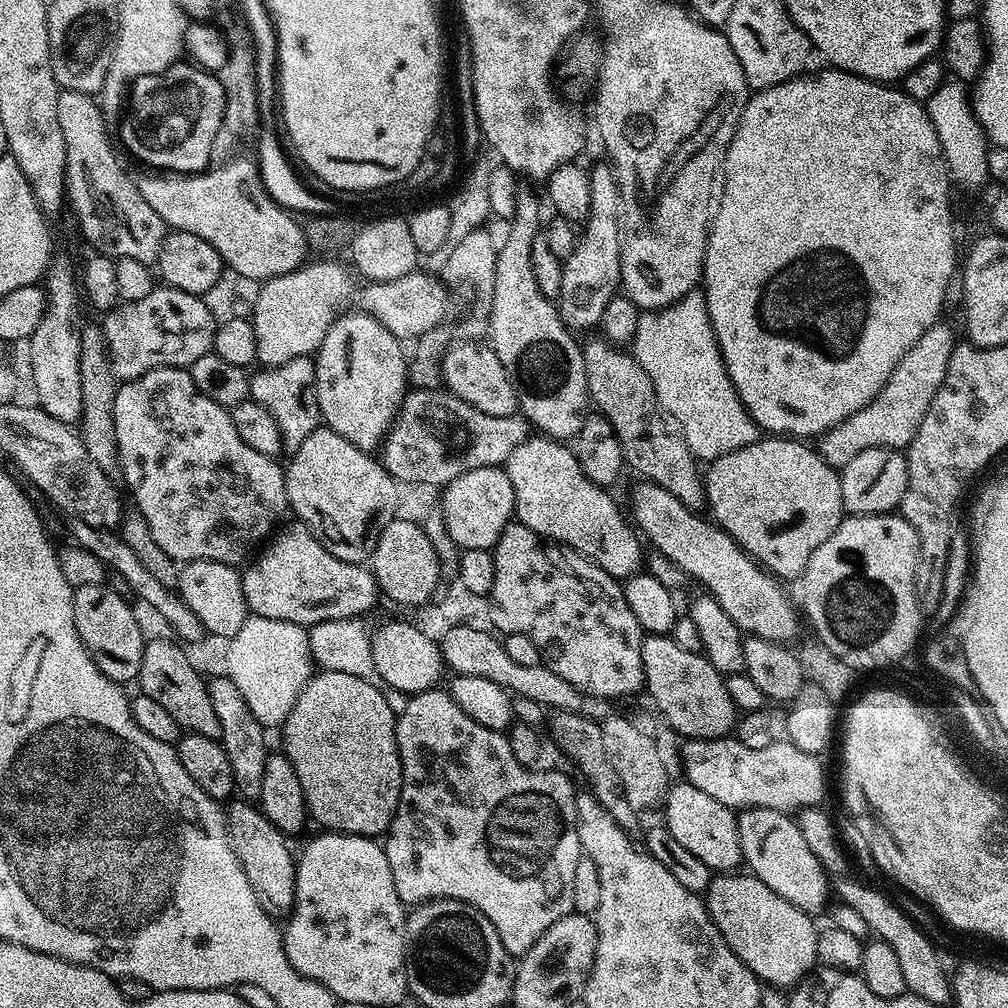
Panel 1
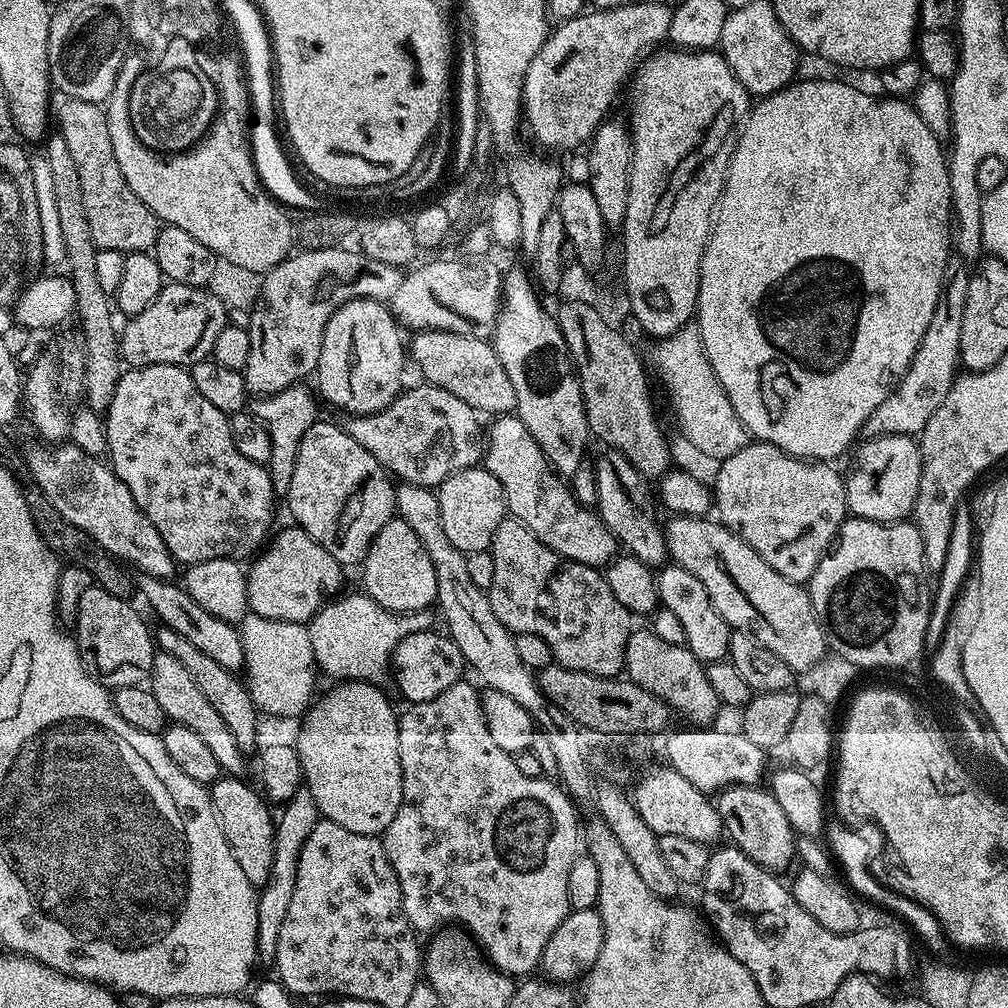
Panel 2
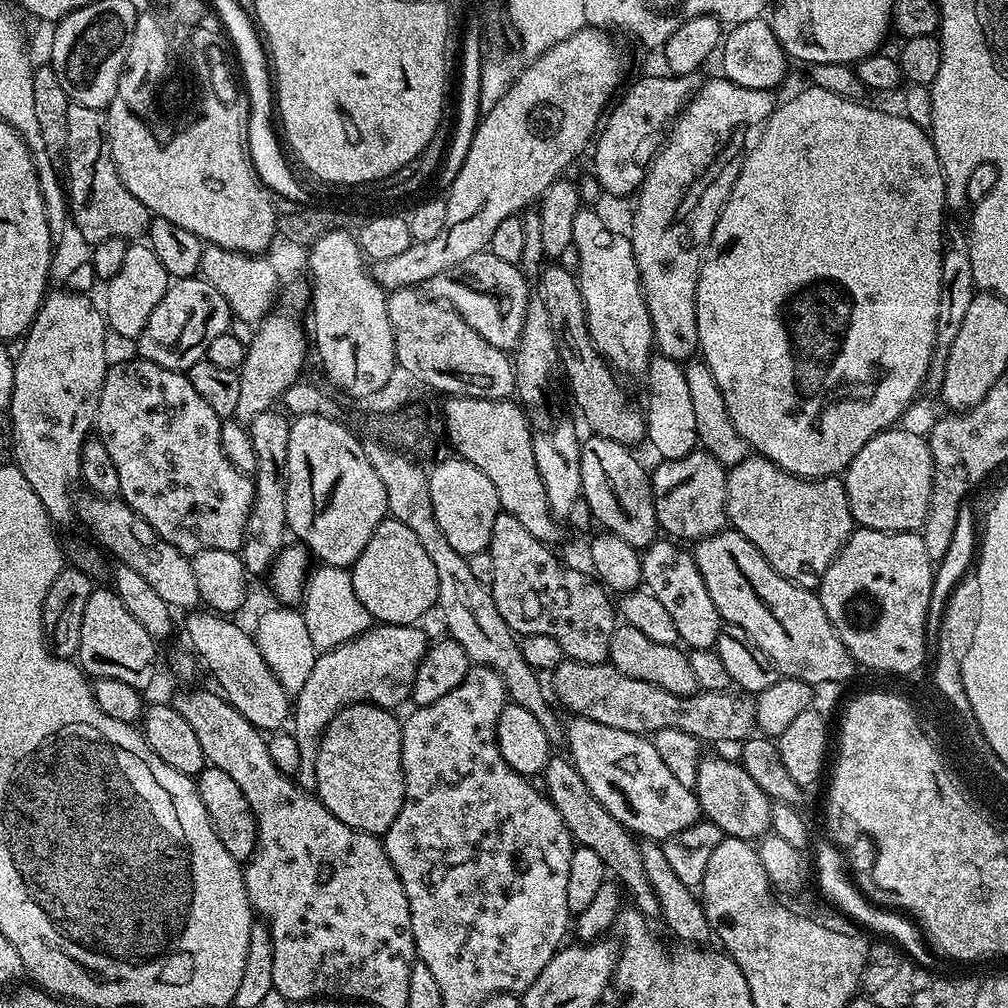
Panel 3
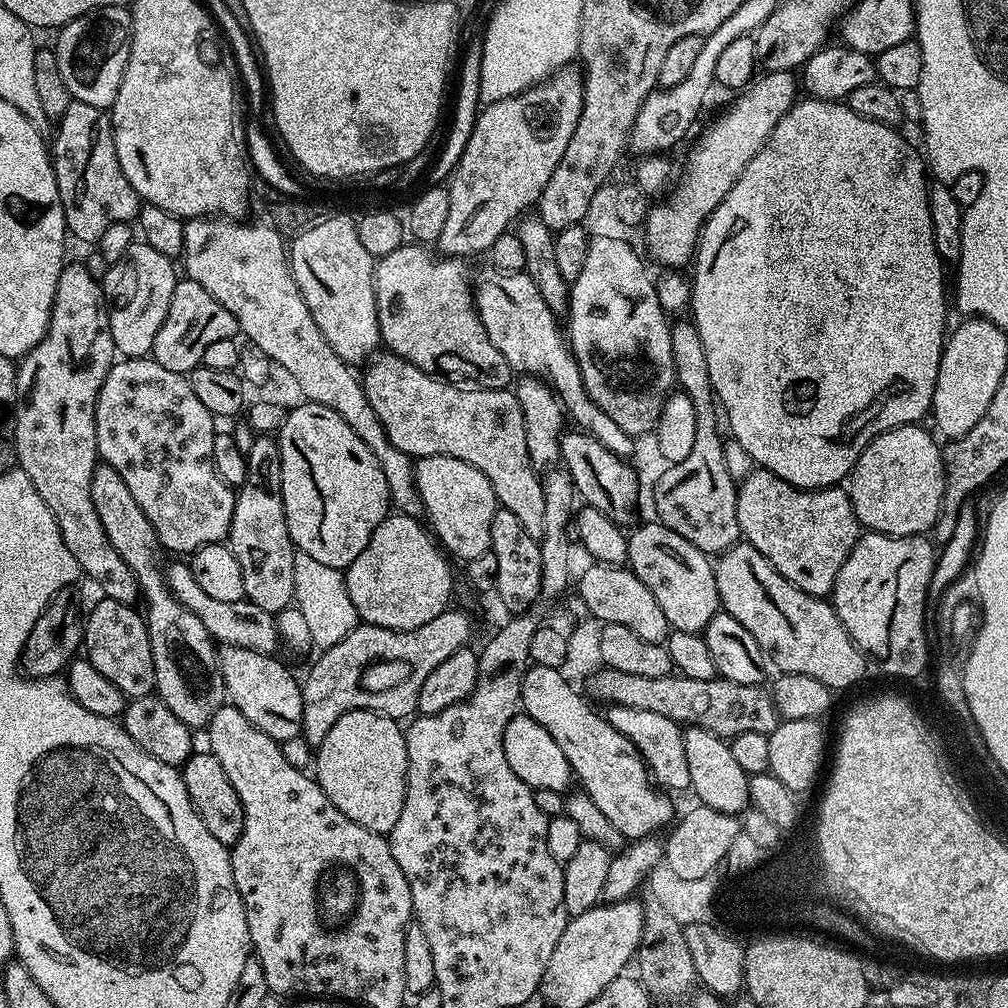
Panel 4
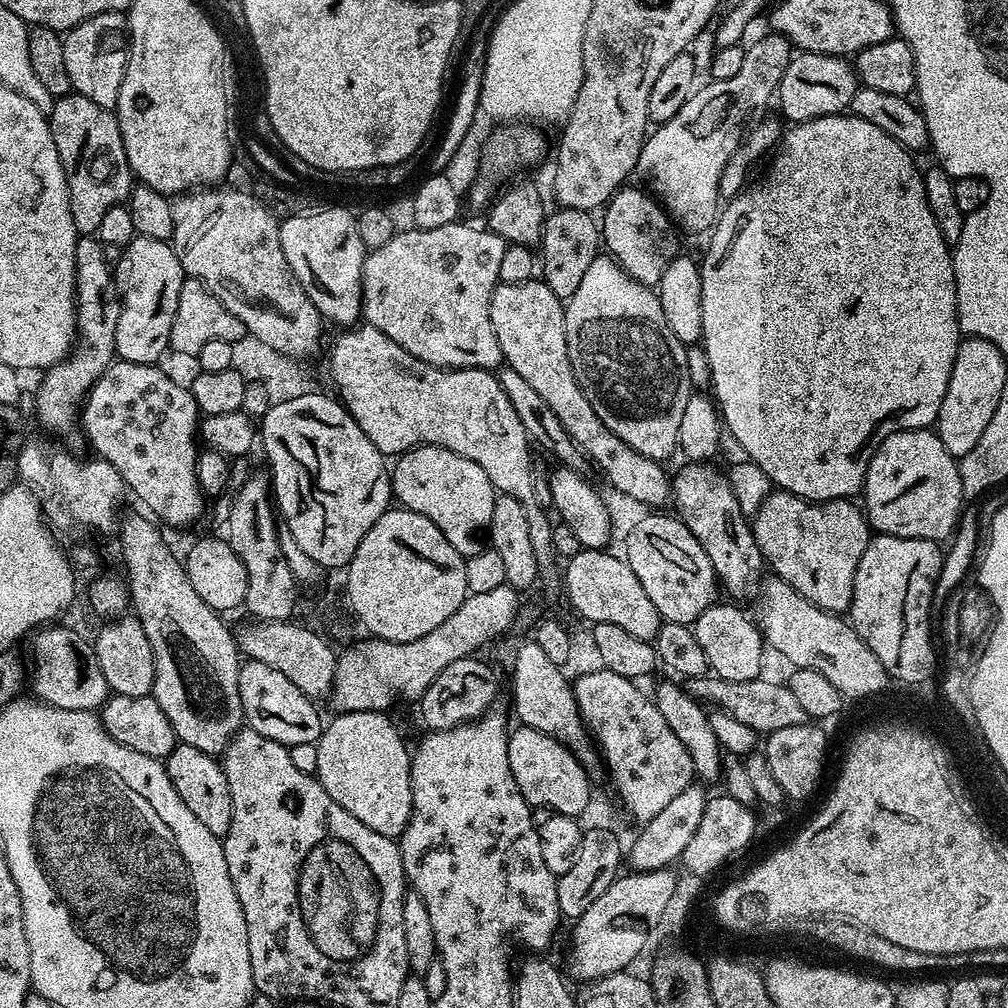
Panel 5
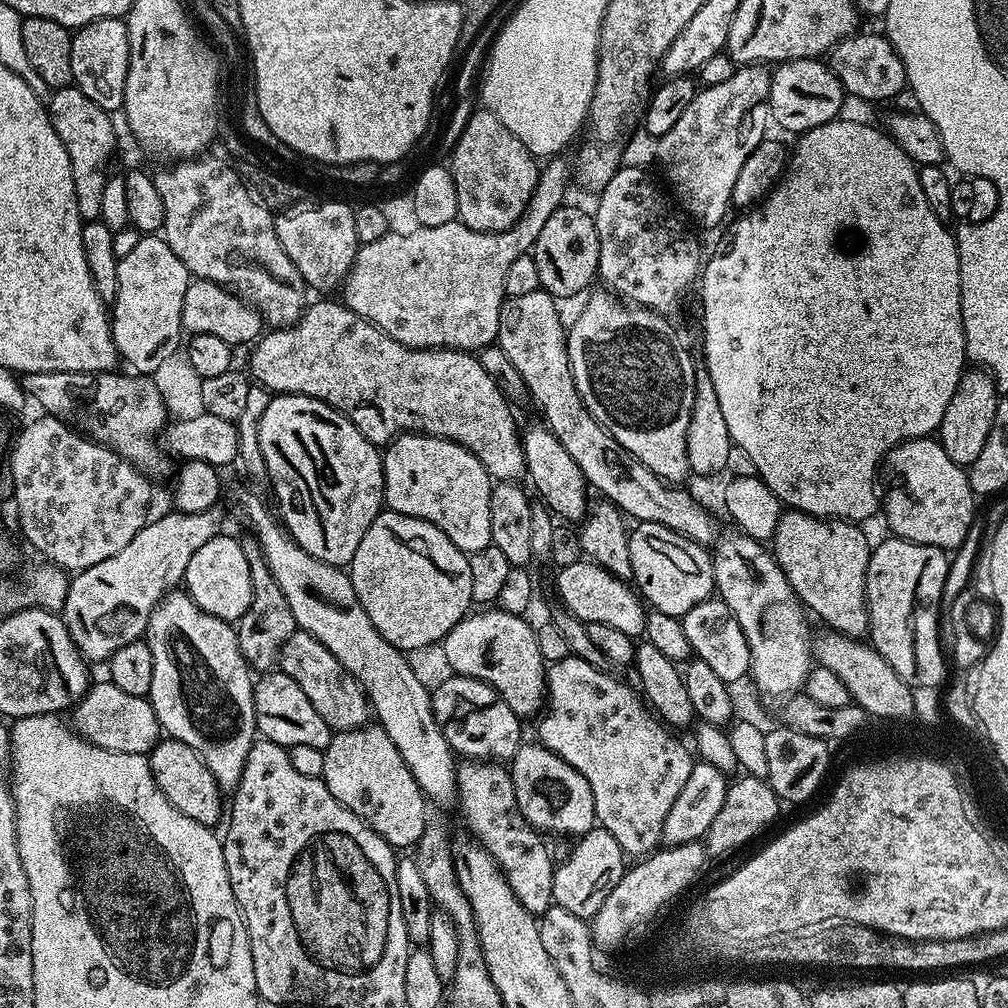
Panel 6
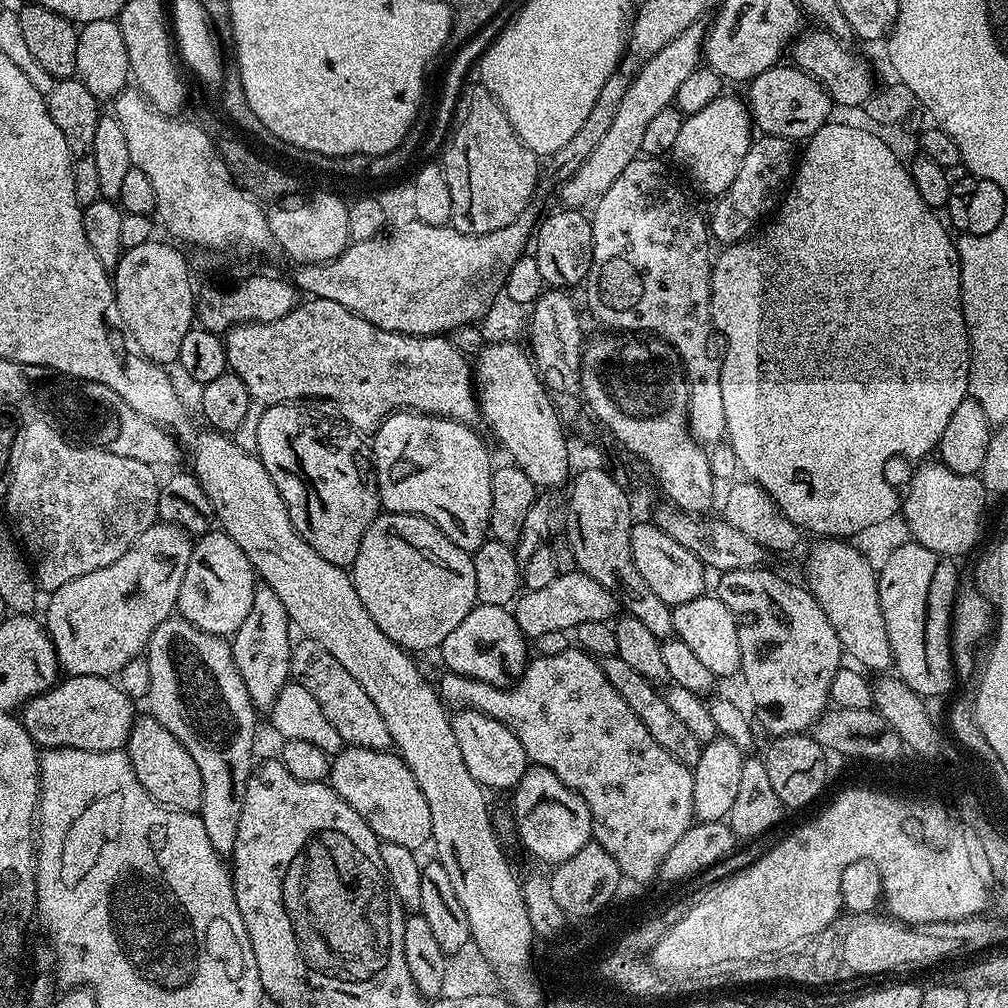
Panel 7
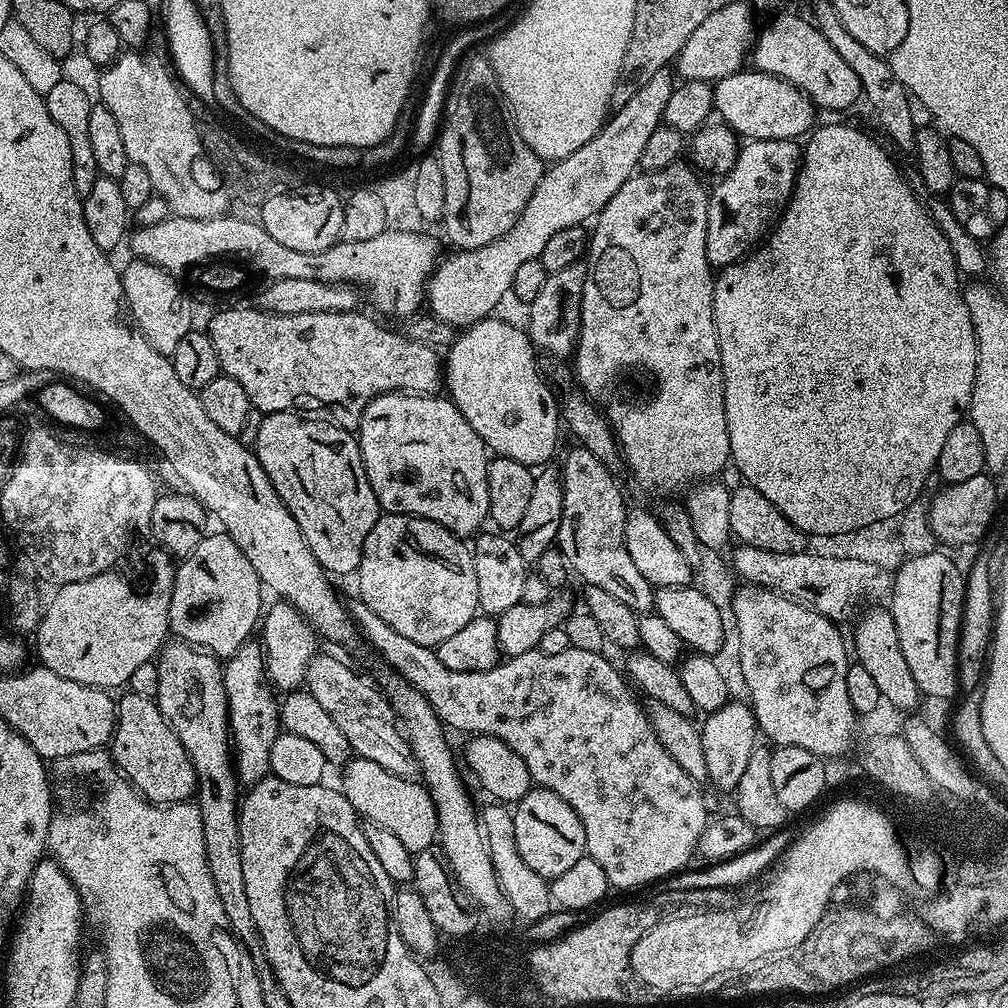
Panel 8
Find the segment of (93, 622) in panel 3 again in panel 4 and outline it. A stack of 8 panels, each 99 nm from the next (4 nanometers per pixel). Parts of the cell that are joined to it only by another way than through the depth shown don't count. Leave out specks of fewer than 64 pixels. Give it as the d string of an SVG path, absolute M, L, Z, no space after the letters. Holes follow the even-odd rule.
M107 598L100 601L89 611L84 625L83 655L118 690L122 690L125 697L153 695L156 686L154 674L154 654L150 650L148 626L143 615L136 613L137 609L130 604L114 602Z

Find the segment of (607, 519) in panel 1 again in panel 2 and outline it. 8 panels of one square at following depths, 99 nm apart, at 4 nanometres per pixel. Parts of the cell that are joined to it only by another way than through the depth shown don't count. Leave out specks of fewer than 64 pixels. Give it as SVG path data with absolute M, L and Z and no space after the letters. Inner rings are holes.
M500 414L495 417L492 425L486 428L486 447L482 457L483 467L487 468L498 482L502 482L504 491L504 501L508 503L508 512L517 520L521 520L550 550L554 550L559 556L566 560L573 560L575 564L585 564L597 570L608 567L608 563L615 560L618 555L618 543L614 533L612 533L600 517L596 510L582 506L578 498L573 494L571 487L554 471L549 464L546 454L534 442L534 438L526 430L526 426L520 421L520 417L515 414Z

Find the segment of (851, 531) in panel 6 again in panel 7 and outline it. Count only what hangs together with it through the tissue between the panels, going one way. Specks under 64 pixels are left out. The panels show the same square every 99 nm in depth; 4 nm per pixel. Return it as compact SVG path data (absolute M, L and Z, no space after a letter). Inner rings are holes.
M820 538L808 552L808 581L806 587L812 597L822 606L826 618L830 618L830 626L834 626L834 634L838 634L838 642L845 657L853 656L855 663L869 673L884 674L893 667L890 638L886 635L886 618L882 618L882 606L878 602L878 575L875 567L868 565L868 560L855 548L855 543L844 538Z

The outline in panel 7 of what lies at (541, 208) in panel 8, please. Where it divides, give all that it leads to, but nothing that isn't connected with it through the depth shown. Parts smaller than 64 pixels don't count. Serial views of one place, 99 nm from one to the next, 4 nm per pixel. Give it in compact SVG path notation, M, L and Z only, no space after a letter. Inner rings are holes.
M697 22L686 26L678 38L666 42L658 54L643 61L640 68L629 79L626 94L622 94L622 102L618 102L618 114L614 114L614 123L606 130L606 134L598 141L598 146L590 153L590 158L578 166L576 173L569 180L563 181L560 188L560 204L565 208L583 209L584 203L595 201L610 186L614 186L614 178L630 166L641 155L642 137L649 123L661 110L673 107L678 86L694 70L701 67L704 51L706 28L703 23Z

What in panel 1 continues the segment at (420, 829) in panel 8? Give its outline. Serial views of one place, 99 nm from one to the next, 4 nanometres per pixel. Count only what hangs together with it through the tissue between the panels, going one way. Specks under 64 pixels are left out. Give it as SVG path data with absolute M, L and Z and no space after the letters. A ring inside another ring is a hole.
M323 670L310 676L282 725L282 752L294 766L294 774L298 774L307 815L311 819L313 816L321 824L321 829L373 838L383 837L387 833L402 790L396 717L386 706L383 694L362 678Z

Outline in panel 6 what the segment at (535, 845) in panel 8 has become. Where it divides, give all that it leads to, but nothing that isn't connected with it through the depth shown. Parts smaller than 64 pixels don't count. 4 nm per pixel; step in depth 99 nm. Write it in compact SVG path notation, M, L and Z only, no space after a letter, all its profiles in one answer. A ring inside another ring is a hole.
M539 742L521 743L512 755L510 771L514 782L514 798L518 798L518 810L541 833L565 832L571 838L579 838L596 824L594 794L590 794L590 782L574 770L568 762L562 762L546 745Z

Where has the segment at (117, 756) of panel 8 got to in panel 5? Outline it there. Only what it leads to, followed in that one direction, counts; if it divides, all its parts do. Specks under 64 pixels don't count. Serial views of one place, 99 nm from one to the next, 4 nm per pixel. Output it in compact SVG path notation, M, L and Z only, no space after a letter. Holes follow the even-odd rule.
M177 743L174 751L163 761L178 798L190 806L194 818L210 830L210 834L223 838L230 830L234 818L234 802L230 802L230 782L226 782L223 763L217 757L198 750L198 746Z

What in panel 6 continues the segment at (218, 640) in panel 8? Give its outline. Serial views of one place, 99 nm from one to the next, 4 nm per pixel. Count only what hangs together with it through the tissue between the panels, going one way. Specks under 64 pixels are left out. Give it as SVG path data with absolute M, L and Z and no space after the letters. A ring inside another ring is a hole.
M218 534L210 538L210 542L194 550L194 558L190 558L190 566L186 566L182 584L188 597L202 610L206 610L206 614L214 614L214 618L229 622L238 622L244 617L252 601L250 562L246 562L240 540L224 535Z

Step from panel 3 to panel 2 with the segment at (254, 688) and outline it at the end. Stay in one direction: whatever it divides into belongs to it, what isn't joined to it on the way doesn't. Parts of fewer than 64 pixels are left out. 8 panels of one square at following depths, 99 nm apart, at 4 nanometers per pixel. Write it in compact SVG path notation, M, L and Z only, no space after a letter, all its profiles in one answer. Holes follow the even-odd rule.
M141 575L138 580L138 592L140 596L144 595L145 602L152 607L153 614L160 619L159 623L163 627L174 630L174 634L182 634L182 638L186 638L186 642L198 646L198 650L202 650L202 654L214 658L214 662L218 662L218 666L226 666L233 670L245 667L243 639L237 625L214 618L214 614L210 614L210 610L202 610L202 606L198 606L198 602L194 602L194 598L190 598L188 591L179 583Z

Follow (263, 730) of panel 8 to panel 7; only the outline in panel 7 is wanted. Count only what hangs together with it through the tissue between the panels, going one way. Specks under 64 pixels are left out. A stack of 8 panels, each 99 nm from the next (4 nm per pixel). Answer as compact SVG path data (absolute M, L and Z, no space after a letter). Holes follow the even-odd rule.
M257 583L250 614L246 614L242 626L238 626L230 638L230 643L234 666L238 666L238 674L242 674L250 702L261 713L271 713L278 694L290 683L292 676L294 628L286 614L286 606L282 606L282 598L278 598L268 584Z

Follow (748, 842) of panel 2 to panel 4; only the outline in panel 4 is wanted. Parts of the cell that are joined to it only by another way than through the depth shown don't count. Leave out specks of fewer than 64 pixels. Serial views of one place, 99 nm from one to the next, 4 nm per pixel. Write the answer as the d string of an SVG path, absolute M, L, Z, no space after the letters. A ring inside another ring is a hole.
M688 726L684 728L686 742L686 766L690 766L688 788L699 803L731 816L743 813L749 807L748 773L734 759L731 743L725 737L716 736L710 730Z

